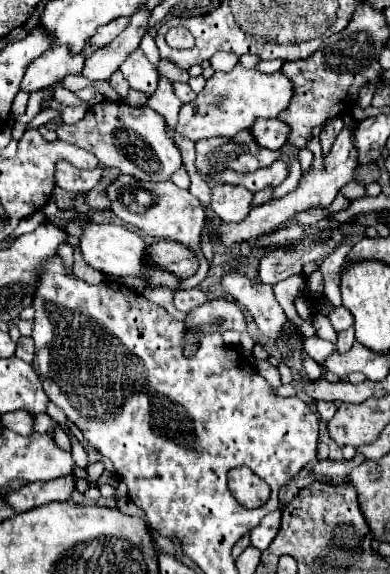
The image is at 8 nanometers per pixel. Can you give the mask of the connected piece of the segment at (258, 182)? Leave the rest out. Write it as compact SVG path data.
M274 162L268 168L260 168L256 172L238 174L238 172L222 172L210 178L210 186L214 184L242 184L250 192L258 192L266 186L278 186L286 178L286 162Z

